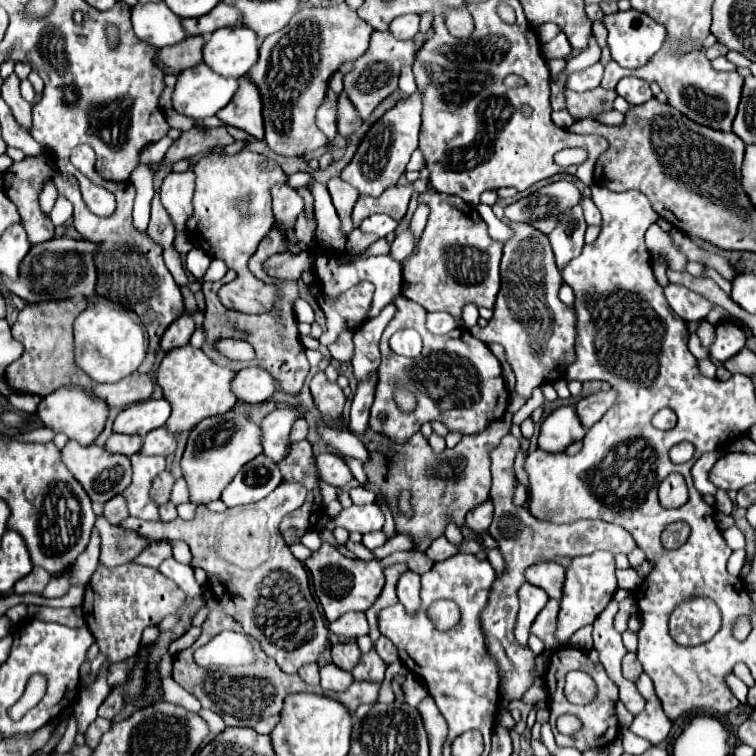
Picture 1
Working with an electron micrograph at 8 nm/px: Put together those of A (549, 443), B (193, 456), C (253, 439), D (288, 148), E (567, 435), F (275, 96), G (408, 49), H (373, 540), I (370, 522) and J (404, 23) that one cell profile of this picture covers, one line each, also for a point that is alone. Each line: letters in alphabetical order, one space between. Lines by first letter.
A E
B C
D F
G
H
I
J

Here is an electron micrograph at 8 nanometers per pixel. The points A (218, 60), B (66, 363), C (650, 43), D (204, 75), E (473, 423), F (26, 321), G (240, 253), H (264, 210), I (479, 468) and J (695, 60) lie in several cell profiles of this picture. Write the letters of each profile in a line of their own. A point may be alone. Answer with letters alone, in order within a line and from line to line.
A
B F
C
D
E
G H
I
J

